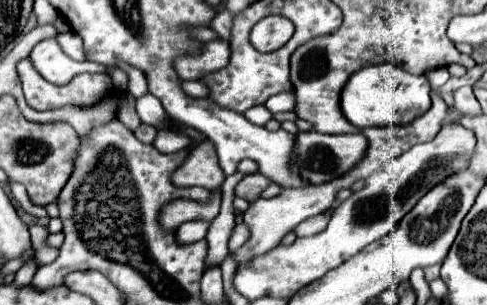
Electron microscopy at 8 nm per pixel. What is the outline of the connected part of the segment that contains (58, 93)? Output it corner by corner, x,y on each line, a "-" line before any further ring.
22,60
18,64
18,78
22,82
22,90
26,96
28,106
32,106
34,110
50,110
50,108
64,108
64,106
90,106
90,104
98,104
98,100
110,96
110,92
114,90
112,80
108,74
78,74
74,76
68,84
64,86
54,86
50,82
46,82
30,64
30,60

